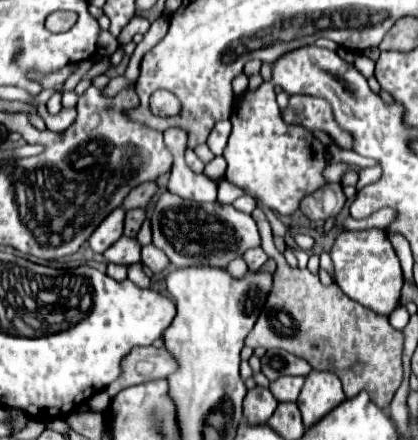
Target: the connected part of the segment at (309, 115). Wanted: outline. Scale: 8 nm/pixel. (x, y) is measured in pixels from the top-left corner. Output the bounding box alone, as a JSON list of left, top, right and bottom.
[281,95,351,149]

